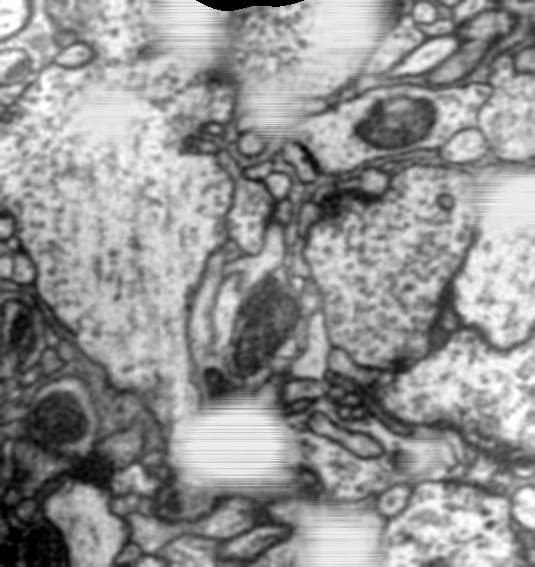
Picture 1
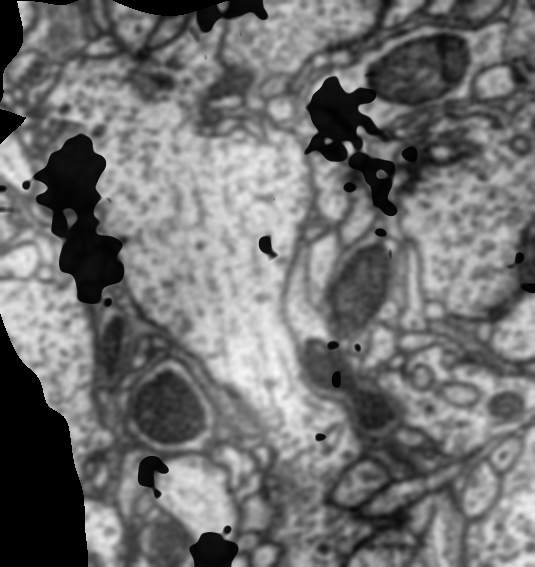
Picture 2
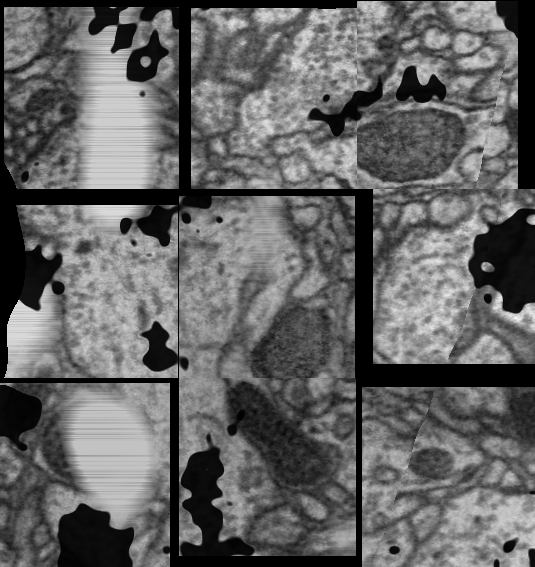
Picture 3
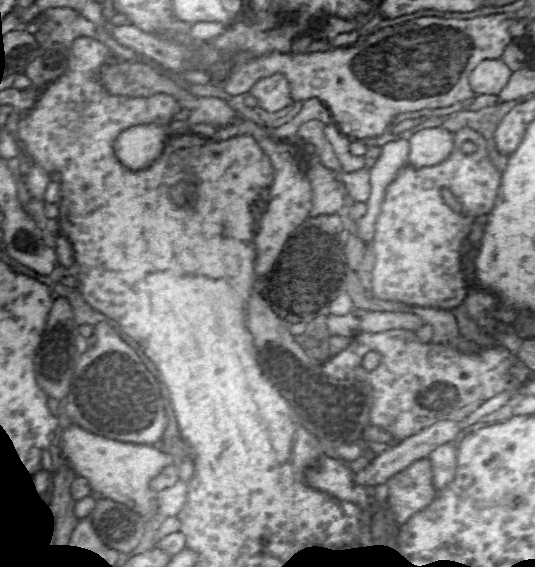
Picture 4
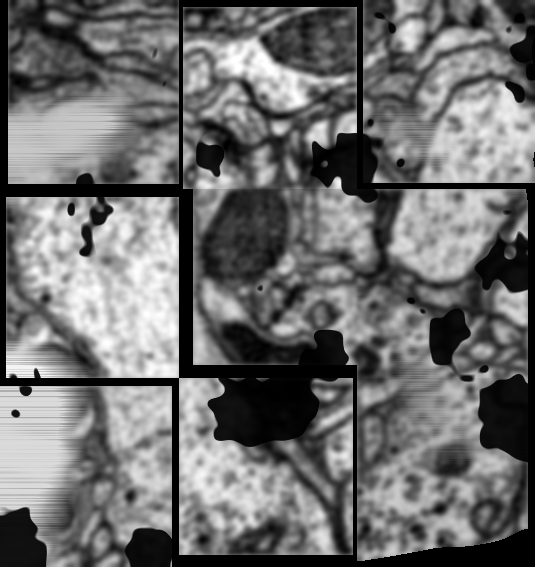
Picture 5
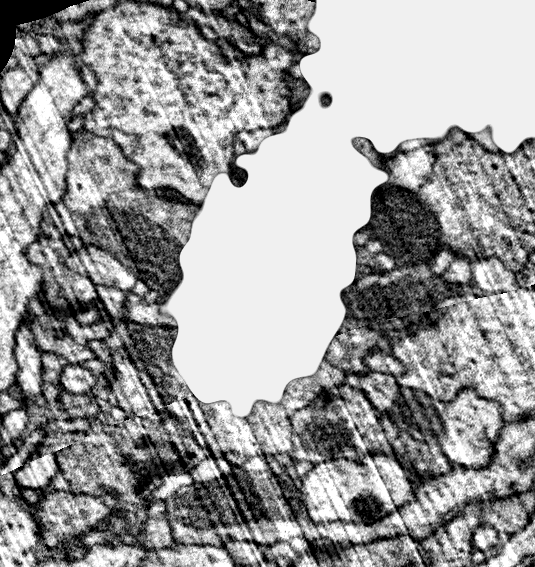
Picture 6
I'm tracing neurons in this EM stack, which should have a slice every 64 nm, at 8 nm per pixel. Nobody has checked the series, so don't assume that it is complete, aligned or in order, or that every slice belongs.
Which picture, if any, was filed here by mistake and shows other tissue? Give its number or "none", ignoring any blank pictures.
6

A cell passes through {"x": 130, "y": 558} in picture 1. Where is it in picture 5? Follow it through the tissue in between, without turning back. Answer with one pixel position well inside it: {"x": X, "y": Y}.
{"x": 101, "y": 543}

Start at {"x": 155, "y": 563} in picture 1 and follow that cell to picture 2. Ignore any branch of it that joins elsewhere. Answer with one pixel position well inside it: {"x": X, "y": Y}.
{"x": 266, "y": 556}

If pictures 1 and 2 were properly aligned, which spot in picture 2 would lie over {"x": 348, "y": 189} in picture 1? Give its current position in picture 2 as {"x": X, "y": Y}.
{"x": 423, "y": 144}

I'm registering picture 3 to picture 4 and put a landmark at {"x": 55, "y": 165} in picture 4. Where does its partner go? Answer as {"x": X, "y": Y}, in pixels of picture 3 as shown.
{"x": 55, "y": 222}

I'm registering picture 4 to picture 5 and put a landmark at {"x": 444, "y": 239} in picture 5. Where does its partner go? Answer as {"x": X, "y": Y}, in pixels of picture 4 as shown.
{"x": 526, "y": 276}

